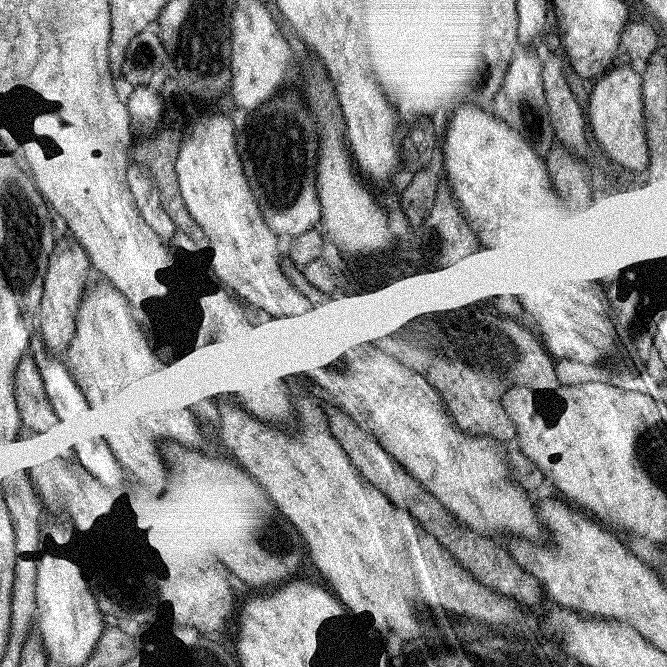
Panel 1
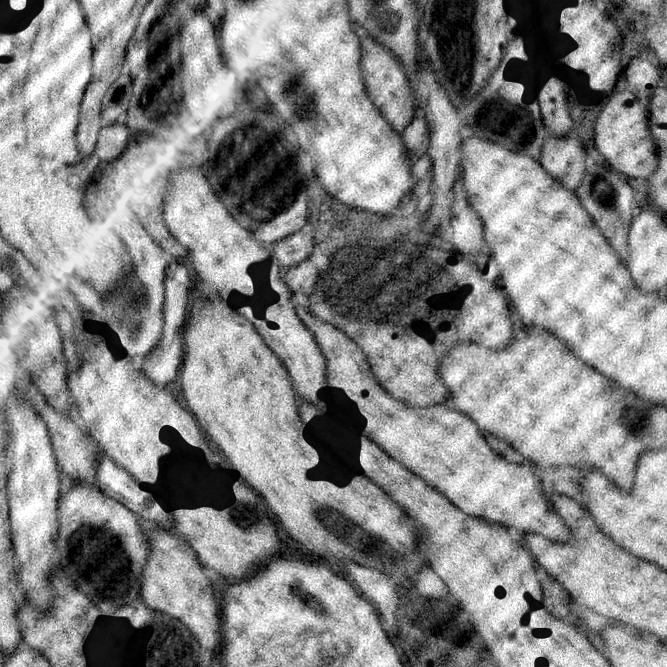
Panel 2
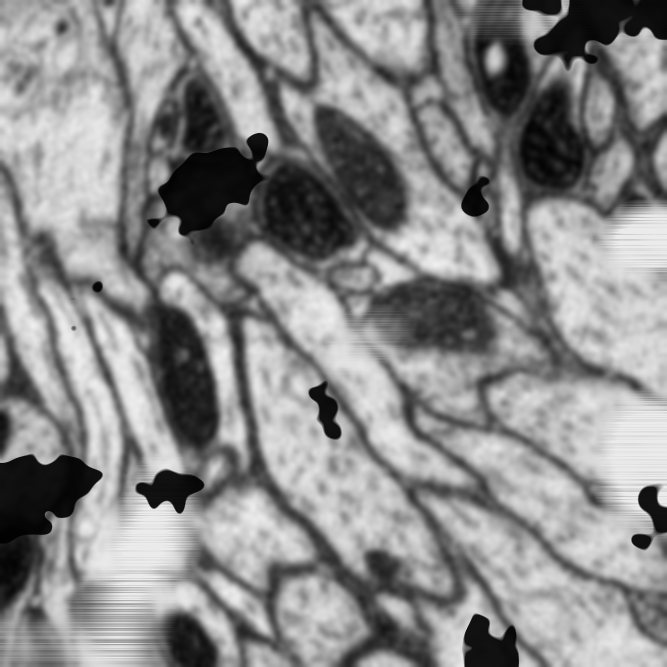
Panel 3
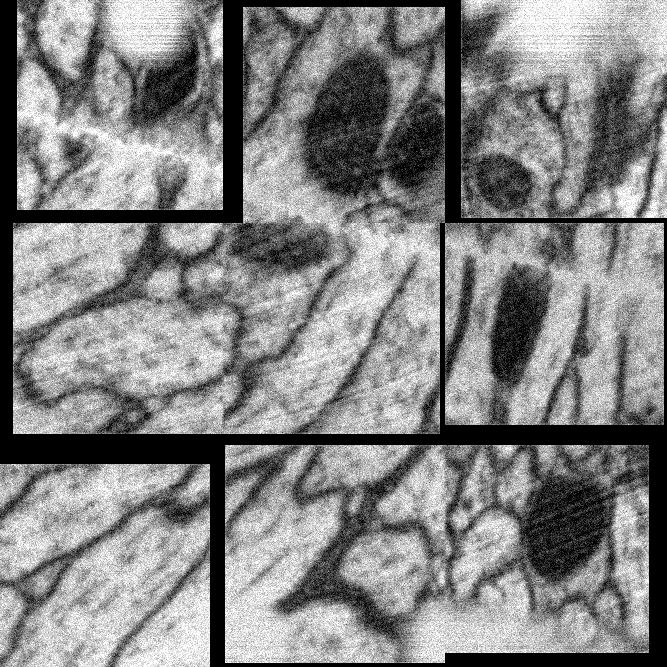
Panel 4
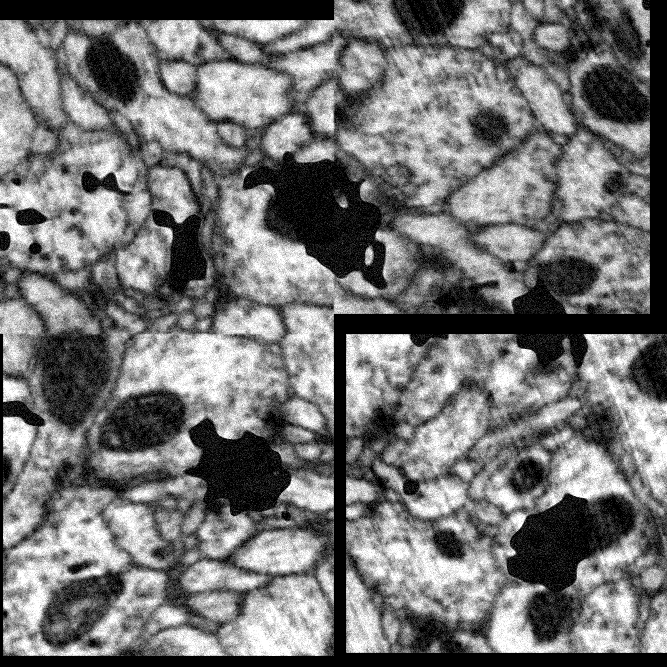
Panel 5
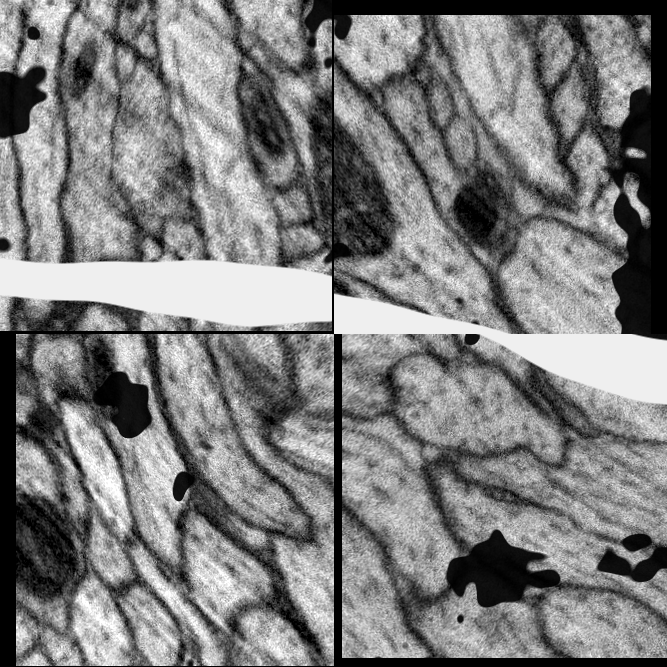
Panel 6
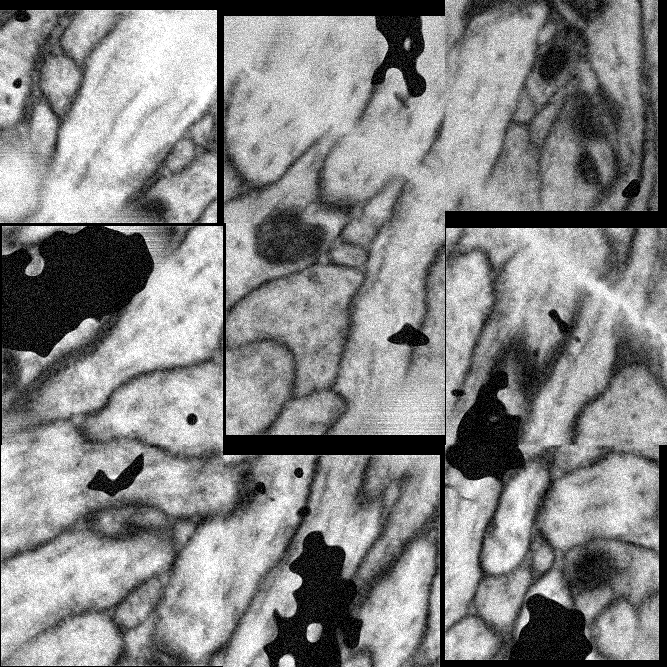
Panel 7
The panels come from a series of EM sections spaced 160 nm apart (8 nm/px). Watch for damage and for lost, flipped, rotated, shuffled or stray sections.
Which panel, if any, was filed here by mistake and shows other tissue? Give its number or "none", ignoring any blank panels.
5

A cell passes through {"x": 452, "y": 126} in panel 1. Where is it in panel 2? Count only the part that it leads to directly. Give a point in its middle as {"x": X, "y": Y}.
{"x": 555, "y": 263}

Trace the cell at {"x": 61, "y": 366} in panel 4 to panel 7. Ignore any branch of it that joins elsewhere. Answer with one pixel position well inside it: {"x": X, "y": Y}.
{"x": 212, "y": 412}

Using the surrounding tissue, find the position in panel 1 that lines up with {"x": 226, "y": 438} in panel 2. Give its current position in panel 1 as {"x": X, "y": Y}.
{"x": 255, "y": 469}

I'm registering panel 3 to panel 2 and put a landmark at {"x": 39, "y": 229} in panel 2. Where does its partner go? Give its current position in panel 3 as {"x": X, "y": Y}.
{"x": 102, "y": 296}

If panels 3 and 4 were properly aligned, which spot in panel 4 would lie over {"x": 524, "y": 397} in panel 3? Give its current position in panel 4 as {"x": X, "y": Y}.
{"x": 198, "y": 329}

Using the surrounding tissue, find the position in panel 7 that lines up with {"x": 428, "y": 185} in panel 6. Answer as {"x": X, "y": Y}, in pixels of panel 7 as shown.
{"x": 211, "y": 204}

